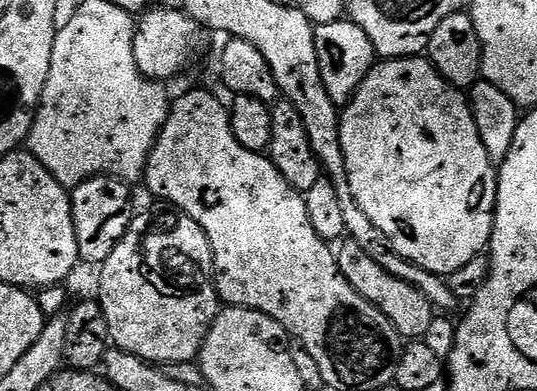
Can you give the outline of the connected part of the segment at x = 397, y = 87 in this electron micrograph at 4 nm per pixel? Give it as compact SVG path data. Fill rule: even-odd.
M426 57L392 58L380 61L371 67L365 80L355 90L350 102L342 107L339 116L339 144L343 153L341 165L347 169L347 186L355 197L357 210L364 213L372 225L383 232L391 241L392 248L407 261L428 270L431 274L450 276L454 270L469 264L469 260L480 257L488 249L491 241L491 229L495 223L495 201L497 200L497 167L489 160L489 152L485 152L485 144L481 144L481 136L477 132L477 124L473 120L470 101L464 91L457 90L435 71Z

